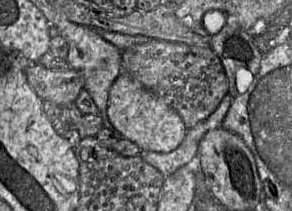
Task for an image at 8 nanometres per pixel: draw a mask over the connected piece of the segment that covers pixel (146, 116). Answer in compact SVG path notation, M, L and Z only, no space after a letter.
M126 71L120 73L110 88L107 115L123 137L142 150L171 152L181 144L187 132L178 112Z

